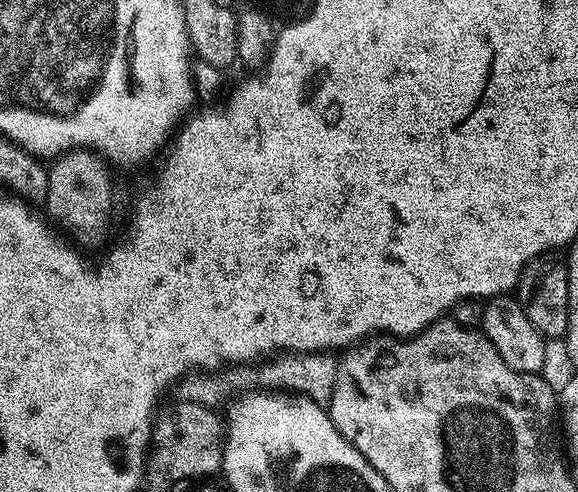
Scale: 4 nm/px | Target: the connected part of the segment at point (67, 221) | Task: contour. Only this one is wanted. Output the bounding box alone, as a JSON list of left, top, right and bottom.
[45,150,114,245]

